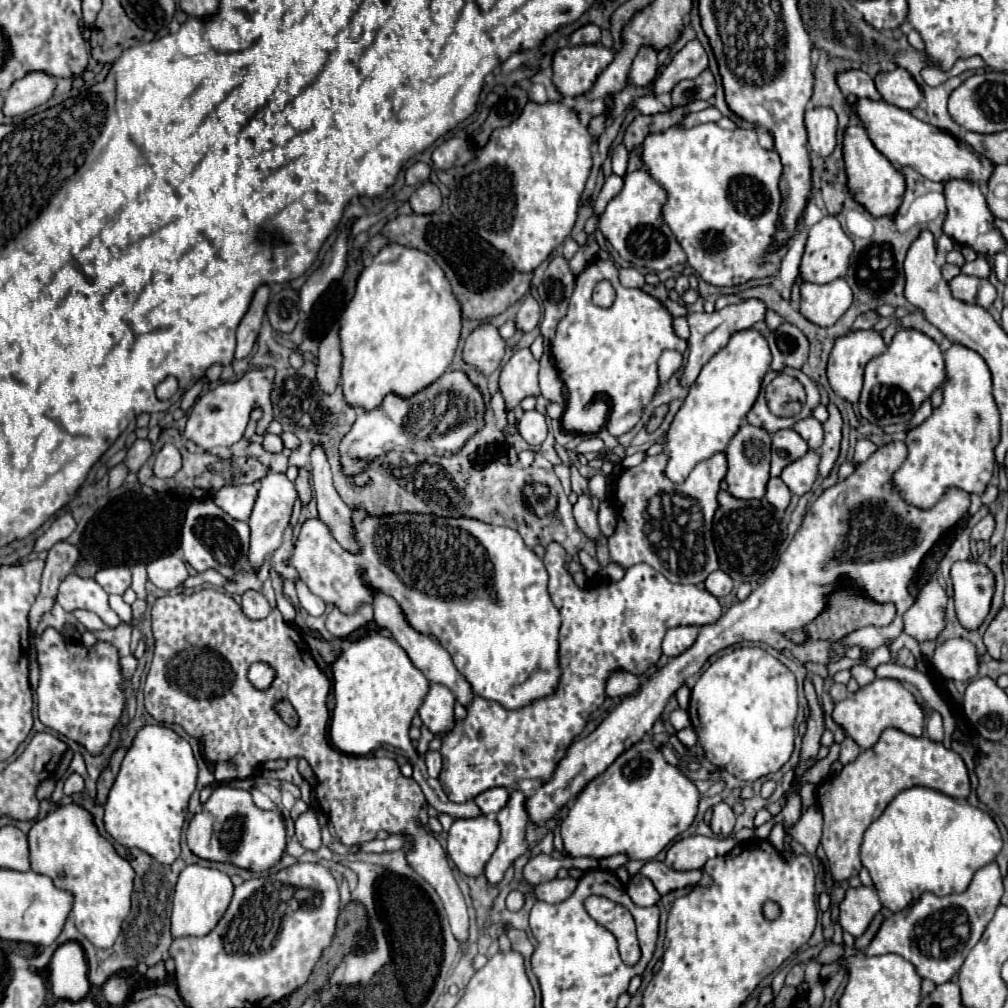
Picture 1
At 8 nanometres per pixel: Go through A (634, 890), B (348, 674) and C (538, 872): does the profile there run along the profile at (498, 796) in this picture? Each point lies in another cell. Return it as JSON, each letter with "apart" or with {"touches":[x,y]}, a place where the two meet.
{"A":"apart","B":{"touches":[478,806]},"C":"apart"}

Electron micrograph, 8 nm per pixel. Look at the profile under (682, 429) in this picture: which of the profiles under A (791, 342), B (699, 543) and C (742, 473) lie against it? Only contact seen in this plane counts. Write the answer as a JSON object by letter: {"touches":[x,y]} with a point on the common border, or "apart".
{"A":{"touches":[770,353]},"B":{"touches":[691,471]},"C":{"touches":[730,439]}}

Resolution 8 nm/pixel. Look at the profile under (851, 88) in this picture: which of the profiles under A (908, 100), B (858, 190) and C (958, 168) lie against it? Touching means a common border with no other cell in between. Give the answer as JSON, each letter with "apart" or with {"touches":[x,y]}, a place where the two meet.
{"A":{"touches":[876,88]},"B":"apart","C":{"touches":[869,99]}}

